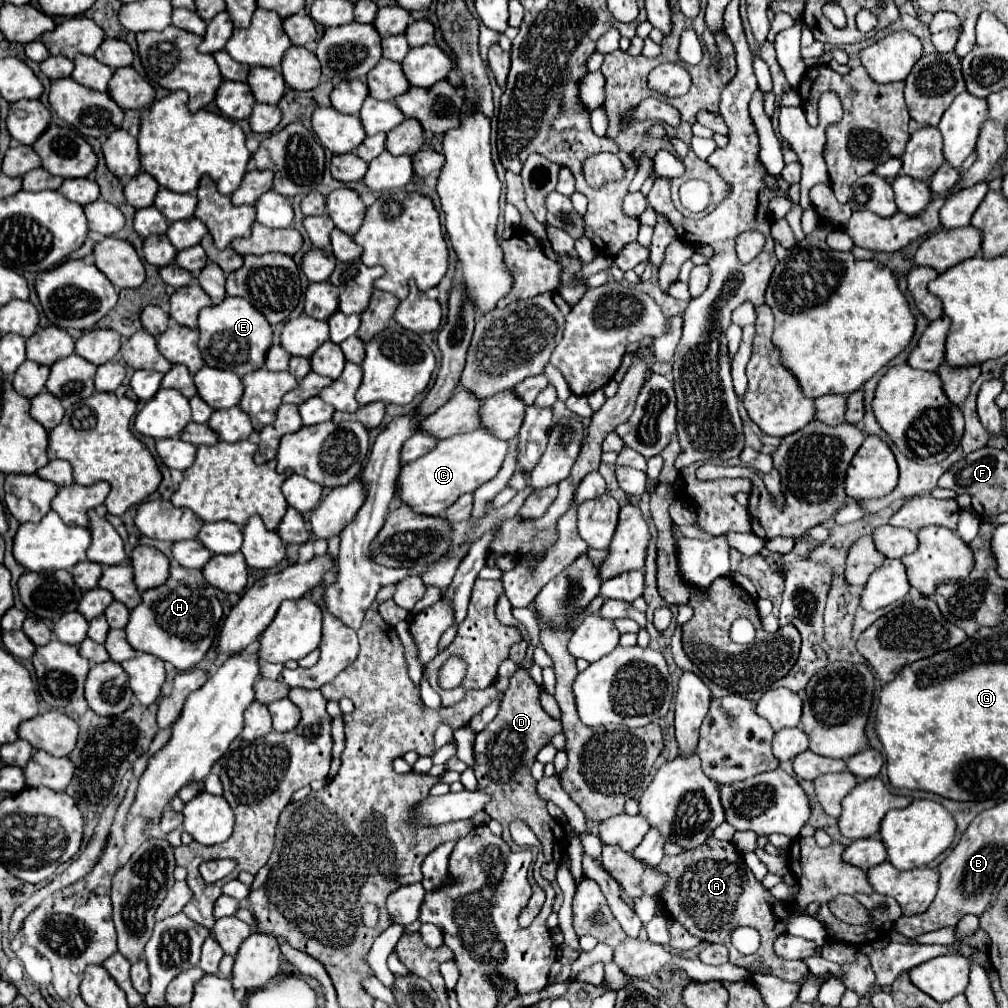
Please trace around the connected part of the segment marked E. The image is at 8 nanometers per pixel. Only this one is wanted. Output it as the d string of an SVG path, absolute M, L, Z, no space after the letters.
M225 297L223 303L201 309L199 313L199 349L205 365L215 369L233 369L239 377L265 365L273 331L265 317L241 297Z

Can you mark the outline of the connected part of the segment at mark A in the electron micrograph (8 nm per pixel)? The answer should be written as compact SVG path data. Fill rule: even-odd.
M707 841L699 845L699 849L683 851L679 855L665 855L663 861L657 865L659 871L669 875L669 885L667 885L667 913L679 921L681 925L687 927L687 931L695 937L701 937L707 943L723 943L729 949L729 961L737 967L749 969L753 961L761 961L767 965L775 977L781 977L785 981L801 981L807 973L809 967L805 961L785 961L775 955L773 943L779 935L787 933L789 919L799 917L799 915L809 915L815 917L819 911L819 905L809 903L803 911L799 907L781 899L775 899L769 895L769 891L755 879L753 873L749 873L743 855L735 849L733 843L729 841L717 841L715 847L711 847ZM739 925L751 925L761 933L761 947L753 955L743 955L731 945L731 931Z

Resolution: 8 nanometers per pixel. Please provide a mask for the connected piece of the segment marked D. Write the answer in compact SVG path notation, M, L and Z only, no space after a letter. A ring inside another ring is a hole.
M518 669L510 678L509 697L501 699L497 717L481 733L477 733L475 775L479 781L479 789L493 797L491 805L487 805L485 809L491 819L499 821L503 827L509 827L513 819L521 819L539 837L545 853L545 865L541 867L541 875L553 883L557 867L561 865L567 851L567 835L563 827L547 813L547 803L537 793L537 781L531 777L531 761L535 761L537 751L563 729L561 721L551 719L543 711L539 697L539 685L529 677L526 670Z

